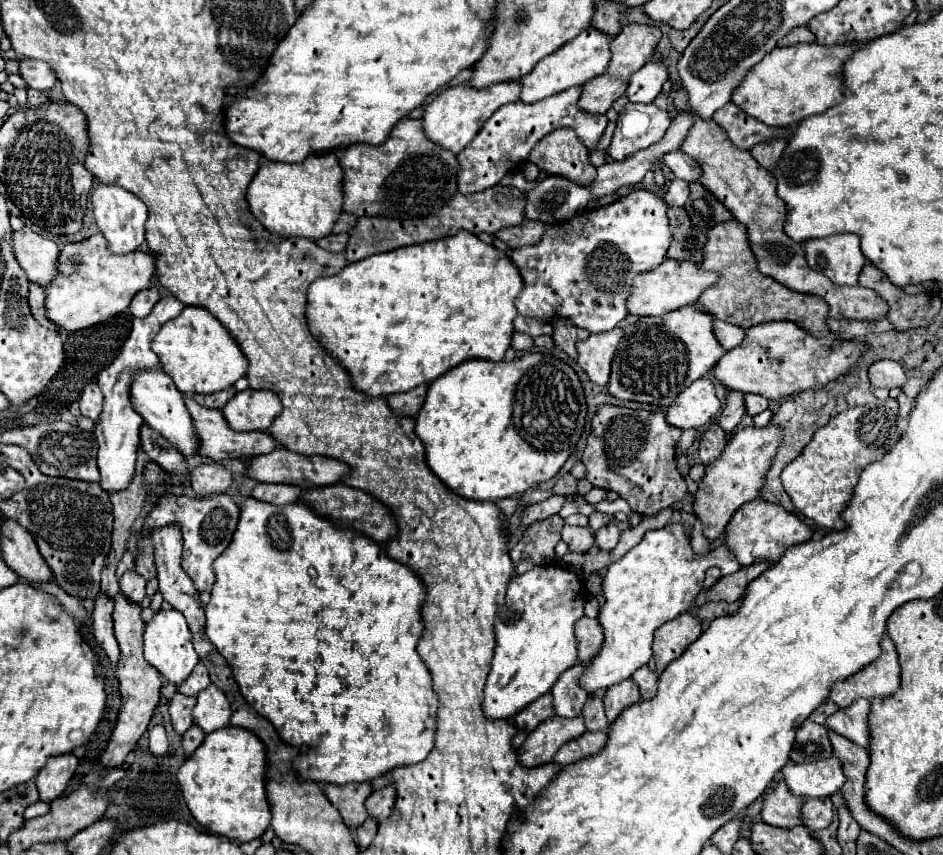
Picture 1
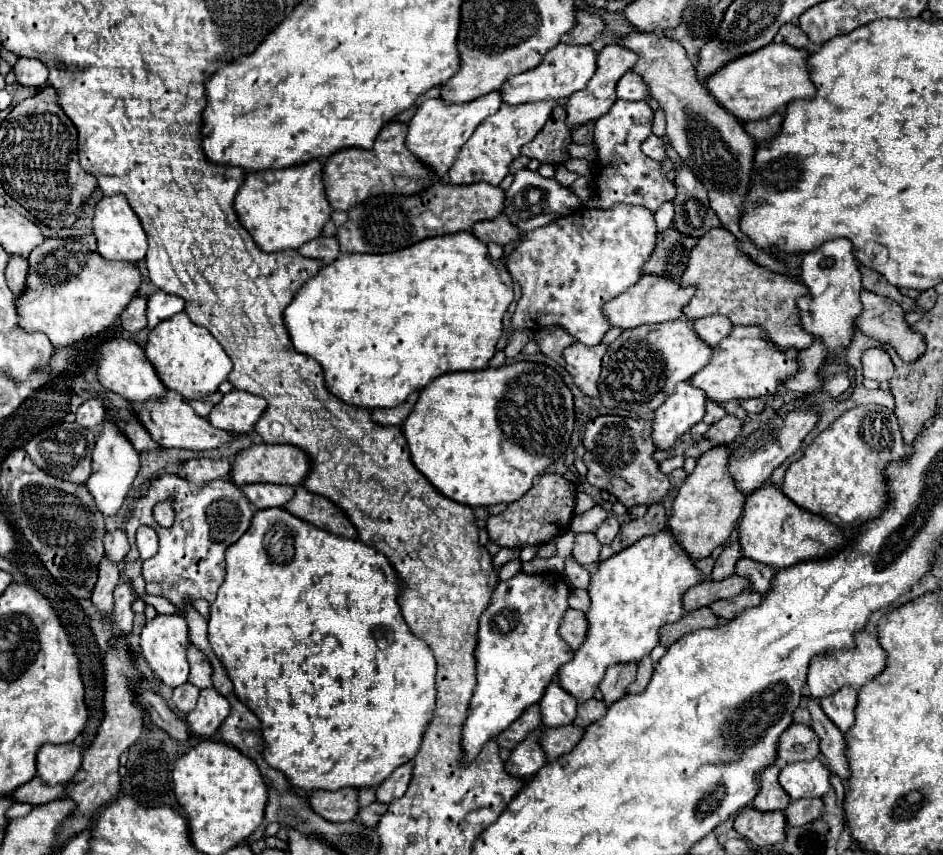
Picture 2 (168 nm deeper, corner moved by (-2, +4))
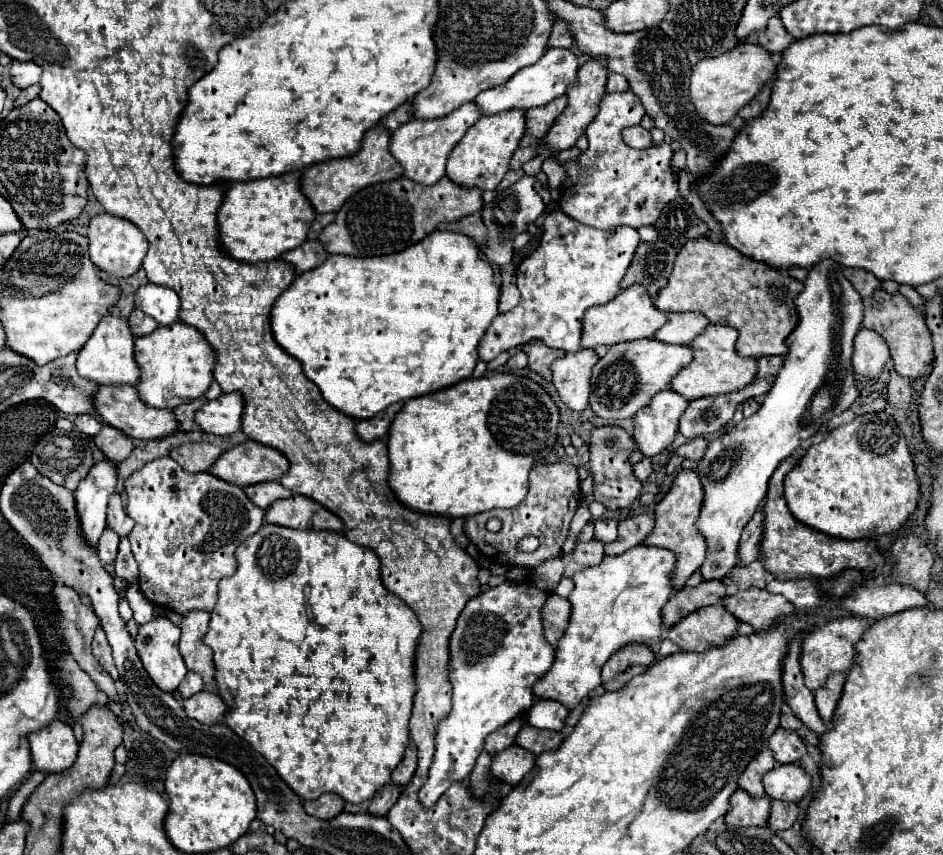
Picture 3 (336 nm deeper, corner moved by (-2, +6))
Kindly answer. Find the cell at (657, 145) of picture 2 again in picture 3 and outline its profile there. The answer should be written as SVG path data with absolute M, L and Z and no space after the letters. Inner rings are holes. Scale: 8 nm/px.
M631 126L631 128L623 130L623 140L625 140L627 146L631 146L631 148L639 148L639 150L653 146L651 132L645 130L643 126Z

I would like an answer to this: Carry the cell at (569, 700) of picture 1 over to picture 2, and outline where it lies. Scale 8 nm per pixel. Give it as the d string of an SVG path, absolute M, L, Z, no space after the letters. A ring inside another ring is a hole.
M551 682L543 698L539 700L539 708L541 708L543 724L547 728L559 728L559 726L567 726L573 722L577 700L571 700L571 696L563 692L563 688Z

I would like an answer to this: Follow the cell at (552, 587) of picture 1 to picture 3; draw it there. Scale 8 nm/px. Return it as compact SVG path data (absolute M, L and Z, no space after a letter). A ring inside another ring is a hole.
M503 582L495 588L487 588L479 596L471 598L457 620L457 628L451 636L451 684L453 684L453 708L449 716L437 726L435 738L435 758L429 768L429 780L419 790L419 800L423 806L433 806L439 796L453 784L453 780L463 780L471 774L477 756L483 752L485 738L511 722L513 718L525 714L533 702L531 686L551 668L555 660L555 648L545 640L541 610L549 592L533 586L533 582Z

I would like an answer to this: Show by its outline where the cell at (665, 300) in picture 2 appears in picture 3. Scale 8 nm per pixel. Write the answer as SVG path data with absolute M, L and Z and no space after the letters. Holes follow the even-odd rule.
M633 284L625 290L621 290L611 302L603 306L593 306L587 310L583 320L583 342L581 348L595 348L599 344L613 346L617 342L635 340L635 338L651 338L655 336L655 330L667 322L667 314L659 308L655 308L655 298L647 292L643 284Z

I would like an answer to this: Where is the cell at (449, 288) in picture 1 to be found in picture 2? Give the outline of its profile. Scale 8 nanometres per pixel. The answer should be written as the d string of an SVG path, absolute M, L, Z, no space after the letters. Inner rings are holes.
M455 232L455 234L445 234L445 236L435 236L435 238L425 238L423 242L417 242L405 250L397 250L391 254L341 254L335 262L323 266L317 276L309 278L291 304L283 312L283 320L289 332L289 338L295 346L297 352L307 354L315 358L321 368L323 368L323 378L325 378L325 388L335 394L335 398L357 406L357 408L395 408L401 404L411 392L423 390L431 380L447 374L447 372L459 372L459 370L485 370L489 360L495 354L495 344L501 336L503 328L503 316L513 302L513 282L511 276L505 268L505 264L493 260L487 252L487 246L481 240L475 240L469 232Z

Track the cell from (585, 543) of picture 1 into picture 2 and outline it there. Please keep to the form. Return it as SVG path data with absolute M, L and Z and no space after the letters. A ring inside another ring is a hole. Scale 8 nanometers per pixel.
M577 534L575 536L575 548L573 548L573 558L587 566L587 564L593 564L599 560L599 550L601 550L601 544L599 540L595 538L595 534Z

